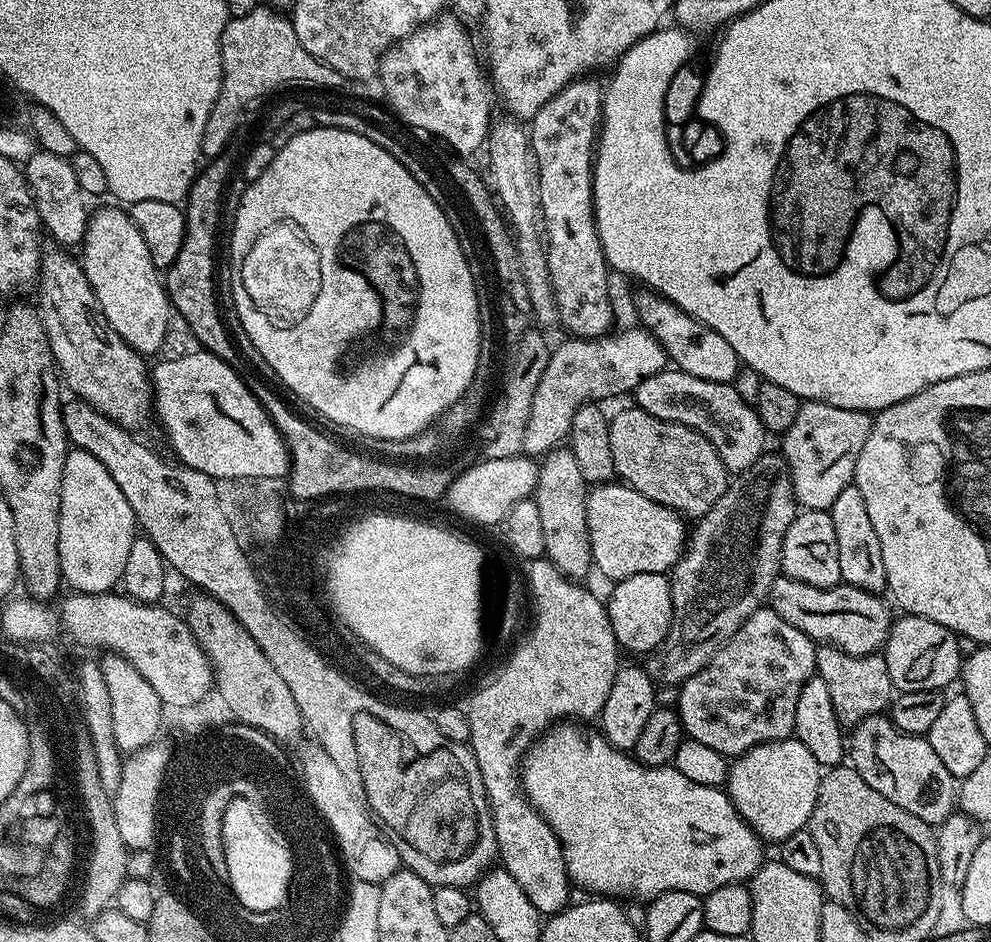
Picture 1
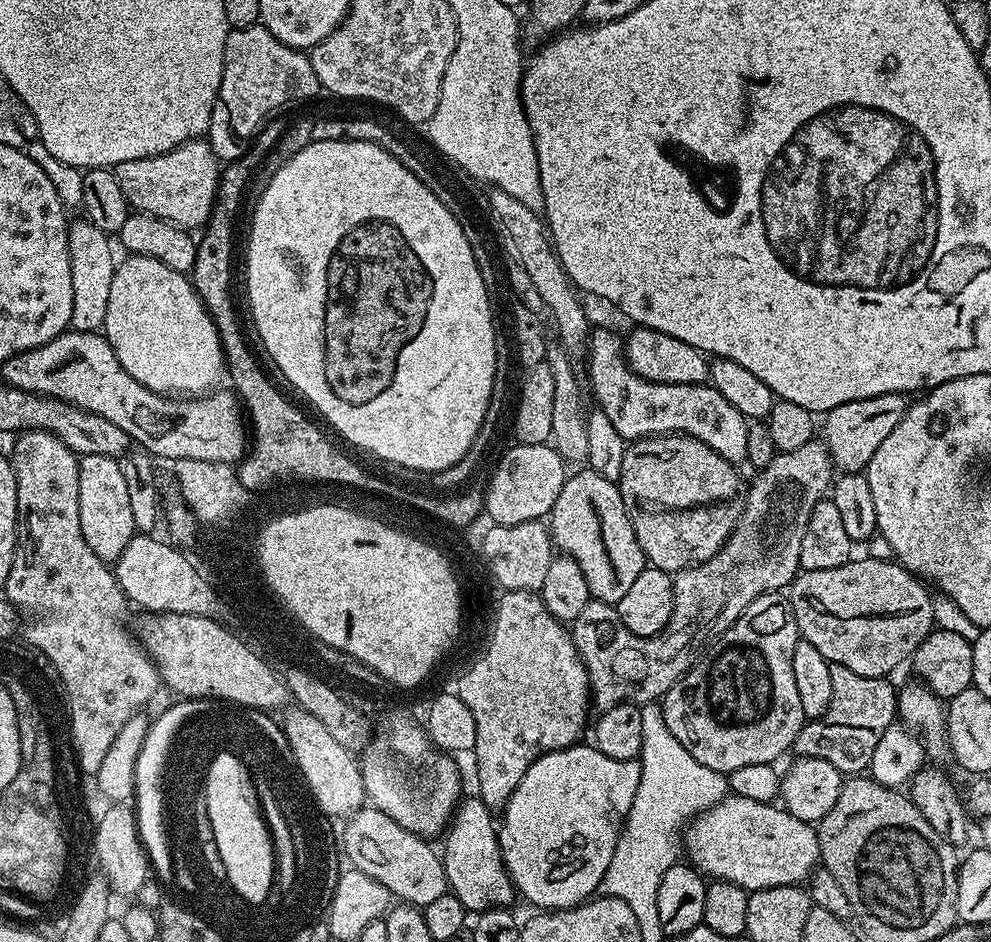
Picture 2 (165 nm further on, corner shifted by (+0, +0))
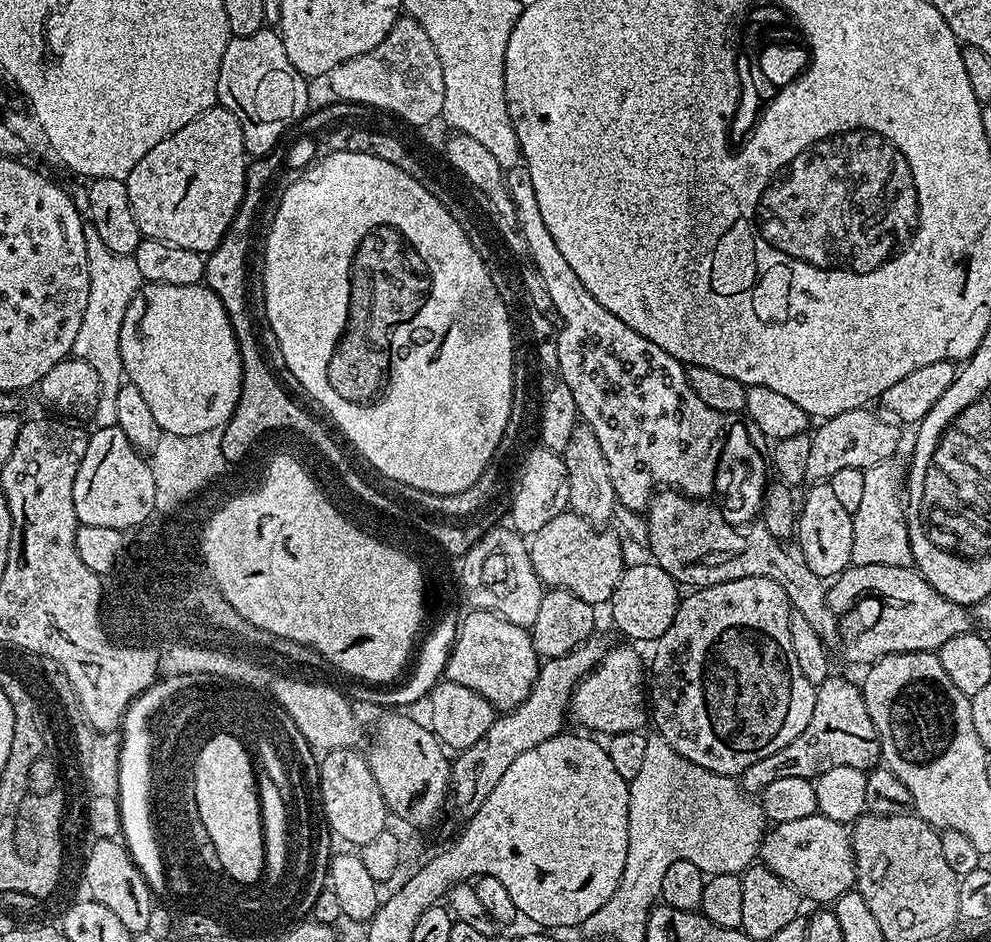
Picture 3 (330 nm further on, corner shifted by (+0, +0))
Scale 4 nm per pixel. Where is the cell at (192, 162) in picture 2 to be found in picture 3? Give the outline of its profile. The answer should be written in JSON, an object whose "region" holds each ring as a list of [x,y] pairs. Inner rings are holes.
{"region":[[[219,106],[208,108],[182,130],[162,138],[130,170],[126,181],[130,210],[134,210],[141,237],[182,246],[182,250],[212,252],[238,214],[249,163],[238,118]]]}

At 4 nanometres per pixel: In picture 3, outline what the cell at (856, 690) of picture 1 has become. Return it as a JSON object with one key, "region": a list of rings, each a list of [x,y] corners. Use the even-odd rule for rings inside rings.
{"region":[[[829,674],[816,689],[814,714],[806,722],[806,730],[794,738],[782,750],[754,762],[742,773],[742,788],[745,793],[759,794],[770,782],[783,776],[812,780],[834,766],[854,766],[871,769],[880,760],[880,735],[866,710],[864,694],[859,683],[851,684],[837,674]]]}

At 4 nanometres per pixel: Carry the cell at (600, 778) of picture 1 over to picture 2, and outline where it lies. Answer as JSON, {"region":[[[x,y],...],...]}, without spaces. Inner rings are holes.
{"region":[[[731,794],[719,800],[714,807],[699,812],[695,820],[685,827],[682,833],[682,848],[686,853],[687,863],[705,877],[729,880],[748,889],[749,893],[774,886],[803,885],[820,864],[820,847],[813,825],[794,818],[794,814],[775,803],[763,804],[754,802],[754,798]]]}

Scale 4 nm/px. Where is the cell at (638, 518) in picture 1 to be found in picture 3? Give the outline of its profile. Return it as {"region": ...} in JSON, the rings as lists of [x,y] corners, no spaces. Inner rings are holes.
{"region":[[[565,510],[558,518],[550,518],[542,530],[531,533],[528,553],[541,584],[570,590],[570,594],[578,594],[582,602],[607,605],[624,573],[626,561],[620,549],[621,537],[615,531],[604,531],[608,530],[601,530],[577,512]]]}

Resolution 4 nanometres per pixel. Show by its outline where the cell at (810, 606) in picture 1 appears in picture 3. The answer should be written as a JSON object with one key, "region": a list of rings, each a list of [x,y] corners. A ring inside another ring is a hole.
{"region":[[[849,566],[831,581],[828,605],[837,614],[848,612],[867,596],[880,599],[880,617],[848,648],[848,656],[863,666],[890,654],[903,652],[936,652],[950,638],[969,631],[970,612],[963,604],[950,602],[926,582],[915,567],[902,566]]]}

